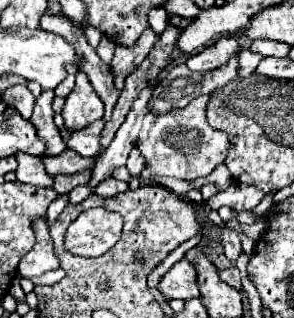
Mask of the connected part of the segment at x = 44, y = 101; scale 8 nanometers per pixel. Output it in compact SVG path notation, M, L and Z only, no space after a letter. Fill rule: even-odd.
M42 92L36 98L36 106L34 106L34 112L32 112L32 118L30 118L30 122L36 128L38 138L46 144L44 156L56 156L56 154L66 150L66 144L60 136L60 130L52 122L52 116L54 116L52 100L54 100L54 92Z

